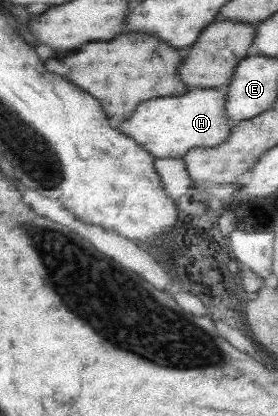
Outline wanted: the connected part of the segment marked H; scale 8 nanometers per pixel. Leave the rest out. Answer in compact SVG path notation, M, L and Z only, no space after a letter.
M188 88L179 97L143 101L119 127L155 158L182 158L190 149L210 148L229 139L233 121L226 114L226 88Z

